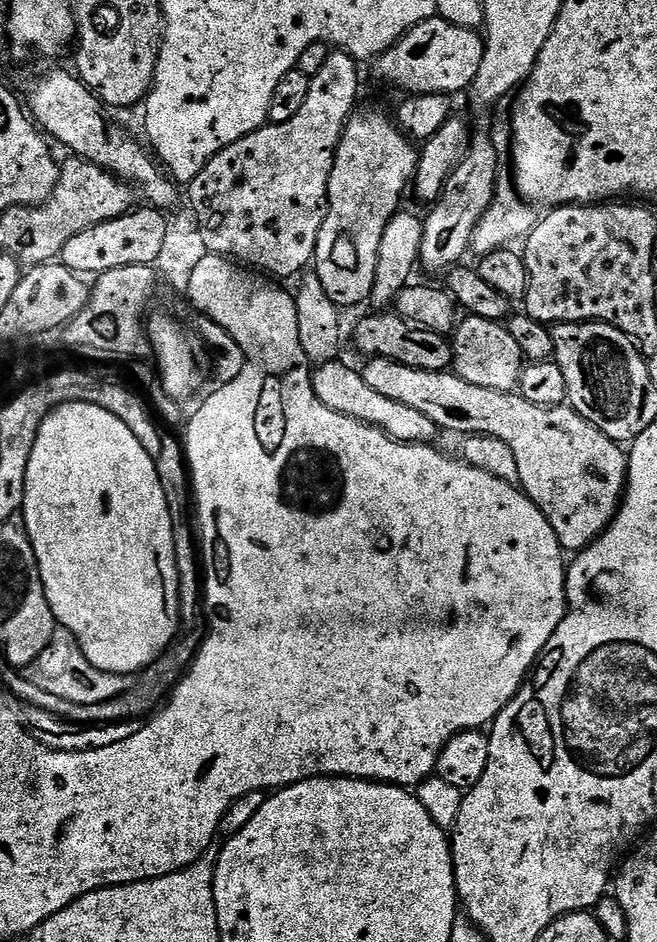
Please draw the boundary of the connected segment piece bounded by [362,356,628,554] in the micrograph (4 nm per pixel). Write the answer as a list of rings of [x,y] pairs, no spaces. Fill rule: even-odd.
[[[385,356],[371,357],[367,363],[368,365],[363,365],[362,371],[370,390],[378,390],[378,394],[383,394],[394,402],[406,402],[406,406],[426,414],[426,418],[430,418],[437,429],[464,432],[465,437],[493,436],[506,442],[506,446],[510,446],[510,451],[514,454],[514,463],[518,466],[519,487],[534,502],[534,506],[542,510],[565,553],[583,552],[608,529],[608,525],[616,517],[616,510],[620,507],[628,482],[625,449],[620,449],[623,447],[617,441],[606,438],[606,434],[602,434],[598,426],[586,422],[586,418],[582,418],[582,414],[575,412],[571,406],[538,406],[515,391],[499,392],[486,390],[486,386],[474,386],[474,382],[466,382],[452,370],[418,370],[402,362],[388,360]]]

